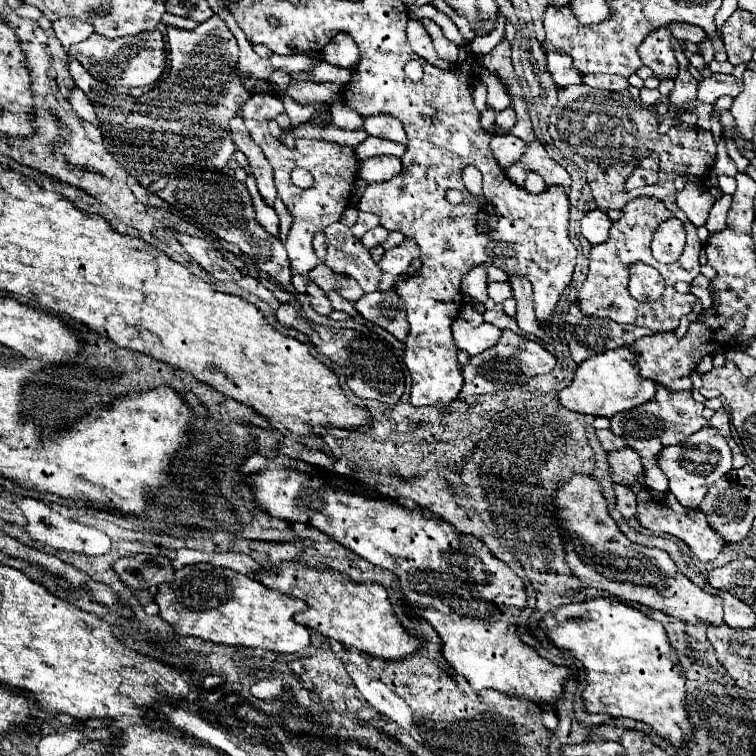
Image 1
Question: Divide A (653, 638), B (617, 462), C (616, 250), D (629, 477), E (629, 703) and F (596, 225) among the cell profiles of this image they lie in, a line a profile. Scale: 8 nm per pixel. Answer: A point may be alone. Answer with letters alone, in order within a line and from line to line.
A E
B D
C
F

